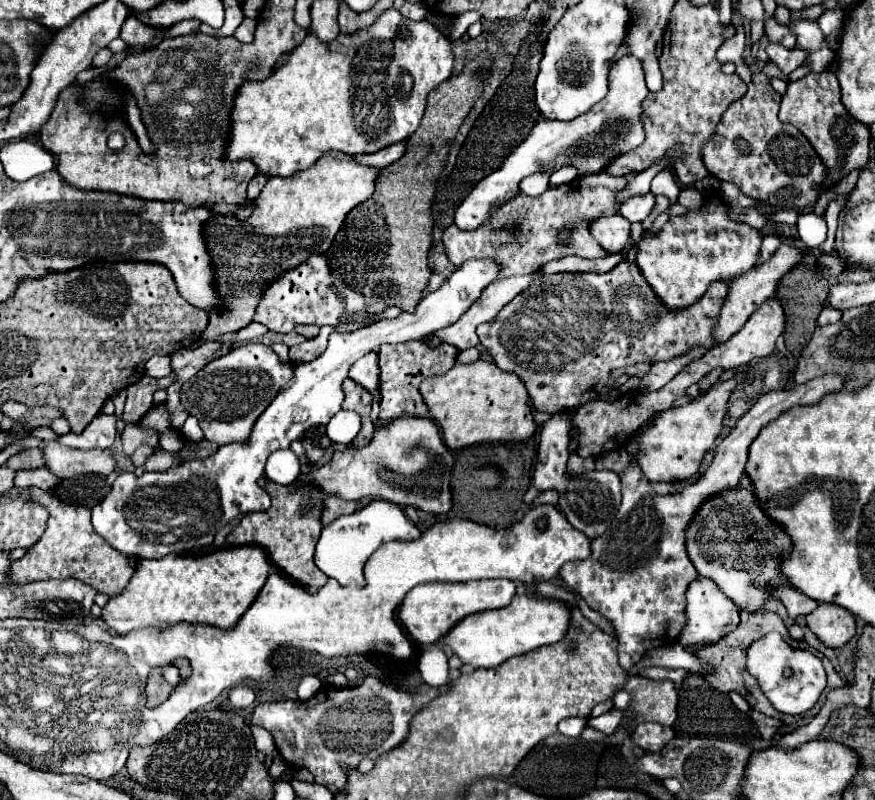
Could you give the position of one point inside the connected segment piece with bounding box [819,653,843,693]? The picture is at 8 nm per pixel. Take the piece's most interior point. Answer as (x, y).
(833, 680)

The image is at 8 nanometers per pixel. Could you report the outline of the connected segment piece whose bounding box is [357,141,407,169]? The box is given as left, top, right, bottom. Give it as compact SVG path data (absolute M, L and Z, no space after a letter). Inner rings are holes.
M399 141L397 145L389 145L389 149L381 149L381 151L371 153L371 155L357 155L357 159L363 165L375 167L375 169L383 169L383 167L391 165L393 161L397 161L405 153L405 145L407 145L407 141L403 141L403 143Z

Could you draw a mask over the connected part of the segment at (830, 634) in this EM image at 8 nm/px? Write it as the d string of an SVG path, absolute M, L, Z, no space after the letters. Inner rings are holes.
M819 603L819 607L813 613L809 613L805 619L809 629L827 647L841 647L849 643L855 635L857 617L833 603Z

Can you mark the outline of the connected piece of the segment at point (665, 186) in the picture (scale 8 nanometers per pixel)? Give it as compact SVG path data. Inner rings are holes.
M661 169L653 179L651 179L651 193L653 195L667 195L669 201L677 201L681 189L679 183L675 181L675 175L669 169Z

